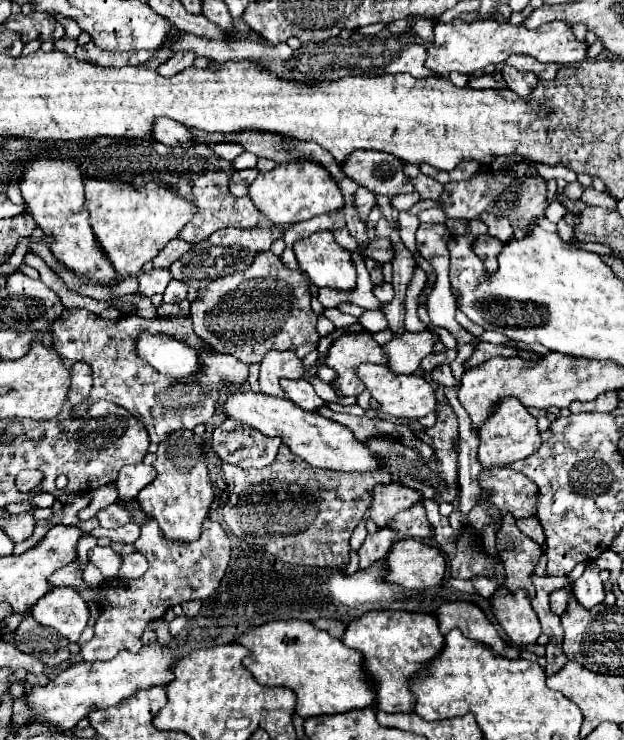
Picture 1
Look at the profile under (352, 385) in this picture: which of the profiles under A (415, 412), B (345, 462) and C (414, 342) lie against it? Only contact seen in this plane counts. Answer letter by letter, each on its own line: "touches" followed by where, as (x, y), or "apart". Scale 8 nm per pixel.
A: touches (366, 362)
B: apart
C: touches (384, 353)

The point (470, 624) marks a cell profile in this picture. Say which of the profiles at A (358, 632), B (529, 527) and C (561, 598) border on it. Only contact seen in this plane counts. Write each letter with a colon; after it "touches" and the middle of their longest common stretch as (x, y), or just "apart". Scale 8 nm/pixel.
A: touches (437, 625)
B: apart
C: apart

